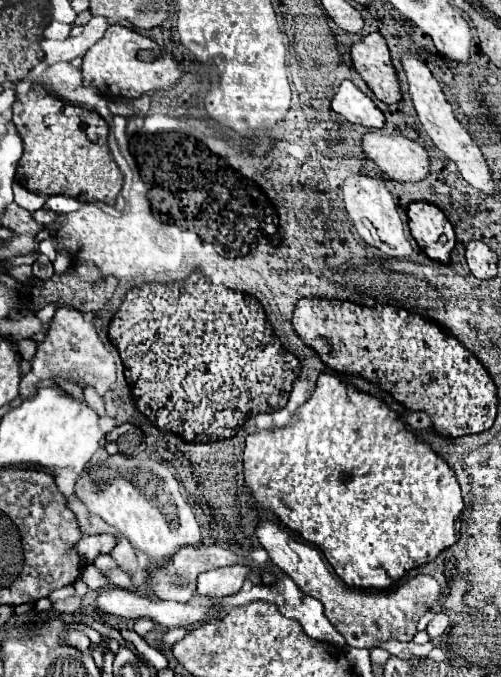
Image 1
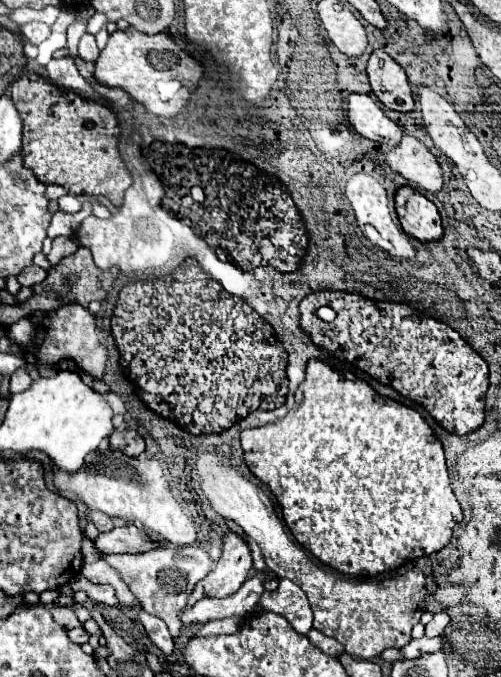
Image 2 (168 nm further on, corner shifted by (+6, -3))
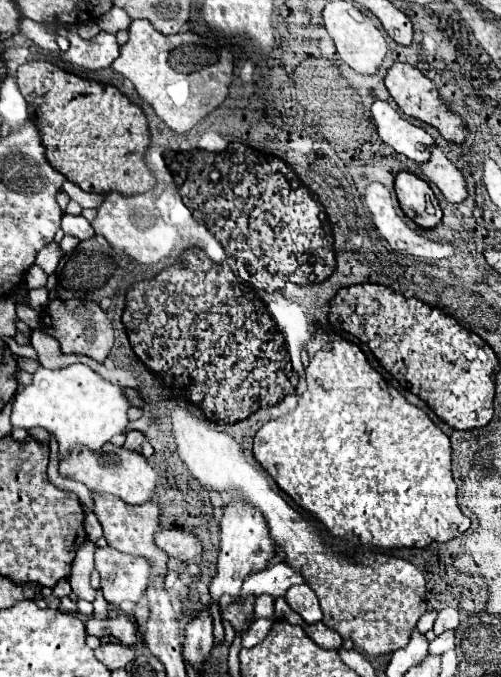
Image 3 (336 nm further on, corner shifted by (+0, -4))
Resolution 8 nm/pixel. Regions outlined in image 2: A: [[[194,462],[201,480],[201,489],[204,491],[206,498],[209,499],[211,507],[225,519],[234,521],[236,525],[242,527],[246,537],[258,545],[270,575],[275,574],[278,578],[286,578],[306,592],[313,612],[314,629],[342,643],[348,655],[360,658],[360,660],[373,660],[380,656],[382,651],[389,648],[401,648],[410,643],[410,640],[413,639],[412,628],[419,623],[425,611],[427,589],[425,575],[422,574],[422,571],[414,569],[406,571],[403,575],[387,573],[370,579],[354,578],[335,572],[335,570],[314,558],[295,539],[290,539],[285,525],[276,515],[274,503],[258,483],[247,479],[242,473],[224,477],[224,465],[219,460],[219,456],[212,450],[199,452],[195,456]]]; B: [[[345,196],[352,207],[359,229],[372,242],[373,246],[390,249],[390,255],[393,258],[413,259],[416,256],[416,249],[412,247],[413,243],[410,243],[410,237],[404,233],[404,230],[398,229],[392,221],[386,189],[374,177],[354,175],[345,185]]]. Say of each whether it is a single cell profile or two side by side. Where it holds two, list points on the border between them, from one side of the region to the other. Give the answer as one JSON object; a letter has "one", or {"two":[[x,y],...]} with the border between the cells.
{"A":"one","B":"one"}

